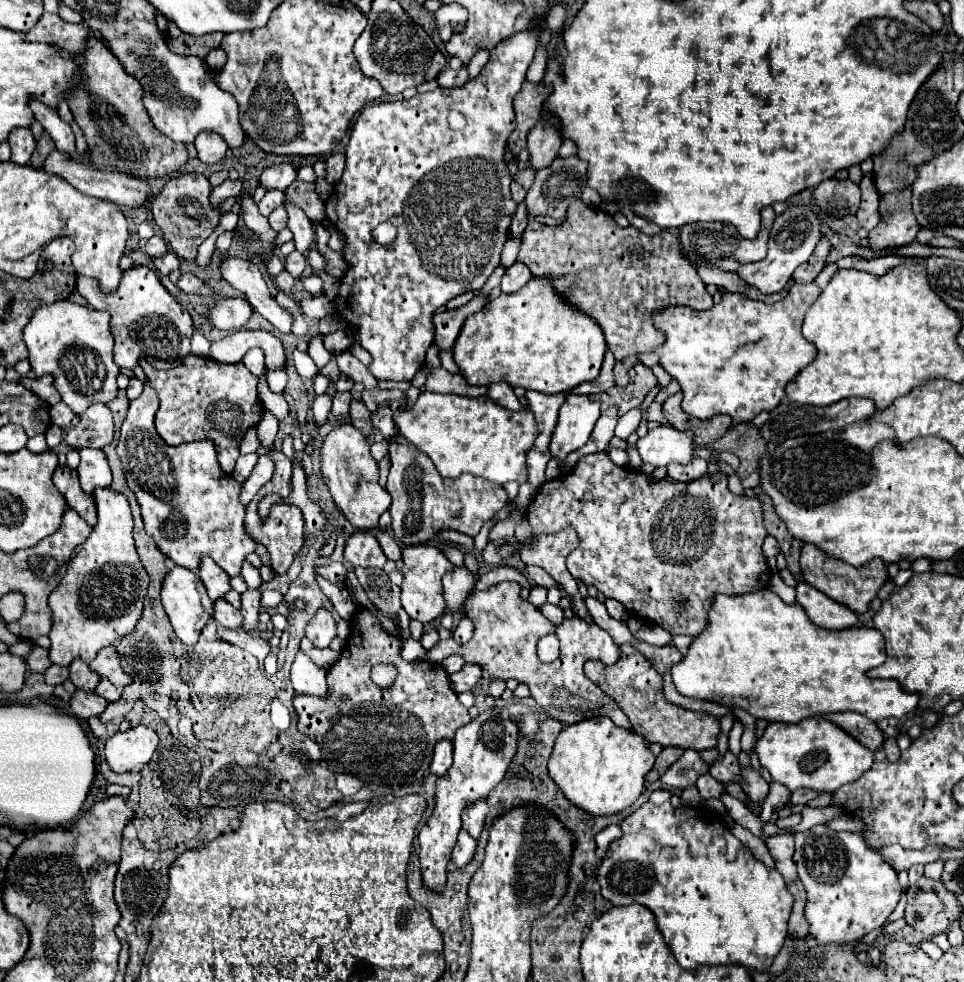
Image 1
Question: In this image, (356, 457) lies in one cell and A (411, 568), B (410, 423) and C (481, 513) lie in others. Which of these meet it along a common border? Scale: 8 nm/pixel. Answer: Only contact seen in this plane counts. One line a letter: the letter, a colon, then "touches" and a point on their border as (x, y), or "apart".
A: apart
B: apart
C: touches (391, 498)

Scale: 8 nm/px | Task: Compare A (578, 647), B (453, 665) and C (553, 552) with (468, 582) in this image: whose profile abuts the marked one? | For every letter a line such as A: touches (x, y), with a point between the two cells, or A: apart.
A: touches (466, 600)
B: apart
C: apart

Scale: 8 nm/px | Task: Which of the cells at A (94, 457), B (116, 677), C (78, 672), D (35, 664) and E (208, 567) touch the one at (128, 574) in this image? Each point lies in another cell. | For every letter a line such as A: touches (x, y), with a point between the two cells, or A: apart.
A: touches (99, 486)
B: touches (99, 650)
C: touches (77, 658)
D: touches (48, 657)
E: apart

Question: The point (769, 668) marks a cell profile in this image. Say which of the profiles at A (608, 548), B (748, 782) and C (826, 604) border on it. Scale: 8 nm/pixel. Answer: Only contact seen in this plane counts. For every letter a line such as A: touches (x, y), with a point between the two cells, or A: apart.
A: touches (711, 601)
B: apart
C: touches (822, 626)

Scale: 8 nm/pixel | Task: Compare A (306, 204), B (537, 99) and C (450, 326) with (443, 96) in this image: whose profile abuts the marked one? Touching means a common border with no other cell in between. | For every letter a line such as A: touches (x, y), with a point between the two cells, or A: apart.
A: touches (325, 211)
B: touches (514, 114)
C: touches (433, 327)

